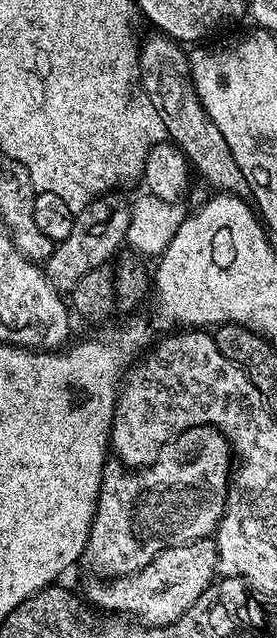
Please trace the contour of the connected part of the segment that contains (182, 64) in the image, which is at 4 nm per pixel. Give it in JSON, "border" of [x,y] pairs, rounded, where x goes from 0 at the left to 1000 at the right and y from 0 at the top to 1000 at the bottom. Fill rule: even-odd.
{"border":[[[560,52],[513,69],[505,78],[505,129],[516,141],[567,168],[581,185],[596,190],[603,215],[643,227],[708,273],[747,277],[765,298],[794,303],[877,306],[899,292],[870,262],[856,262],[856,249],[791,246],[791,234],[812,229],[812,212],[783,205],[783,193],[755,187],[755,180],[704,139],[690,124],[690,99],[679,82],[599,53]],[[646,176],[646,179],[632,179]],[[819,259],[819,265],[816,265]]]}

